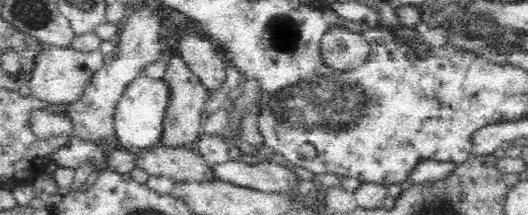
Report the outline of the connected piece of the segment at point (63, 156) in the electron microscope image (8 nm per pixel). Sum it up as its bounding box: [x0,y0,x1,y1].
[50,137,103,169]

